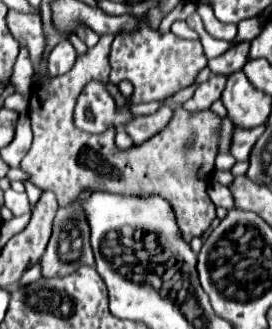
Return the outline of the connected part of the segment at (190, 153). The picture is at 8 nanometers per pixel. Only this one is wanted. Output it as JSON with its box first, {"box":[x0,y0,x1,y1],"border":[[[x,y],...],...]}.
{"box":[21,34,221,242],"border":[[[103,34],[87,54],[77,57],[76,64],[64,77],[51,78],[41,88],[33,90],[29,116],[35,138],[31,150],[21,160],[21,170],[31,174],[35,186],[51,190],[57,196],[59,206],[71,206],[83,190],[129,196],[163,196],[175,212],[183,240],[191,242],[191,238],[203,236],[215,218],[215,206],[209,200],[207,186],[219,152],[221,118],[213,110],[187,112],[185,108],[175,108],[169,124],[151,140],[143,142],[143,150],[119,150],[115,146],[115,128],[107,128],[103,134],[79,130],[73,124],[73,110],[79,92],[91,80],[103,82],[119,108],[125,104],[117,86],[107,80],[111,42],[113,34]]]}

